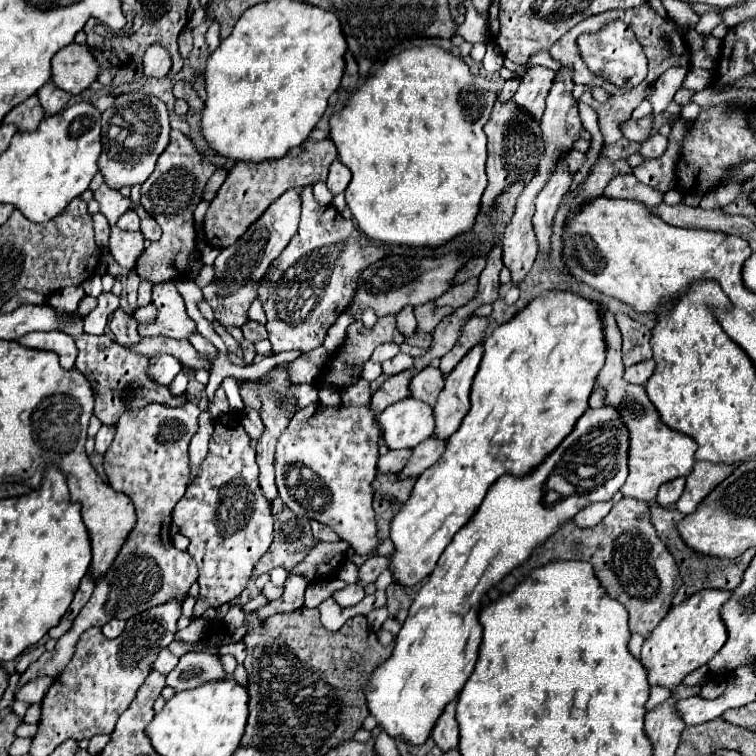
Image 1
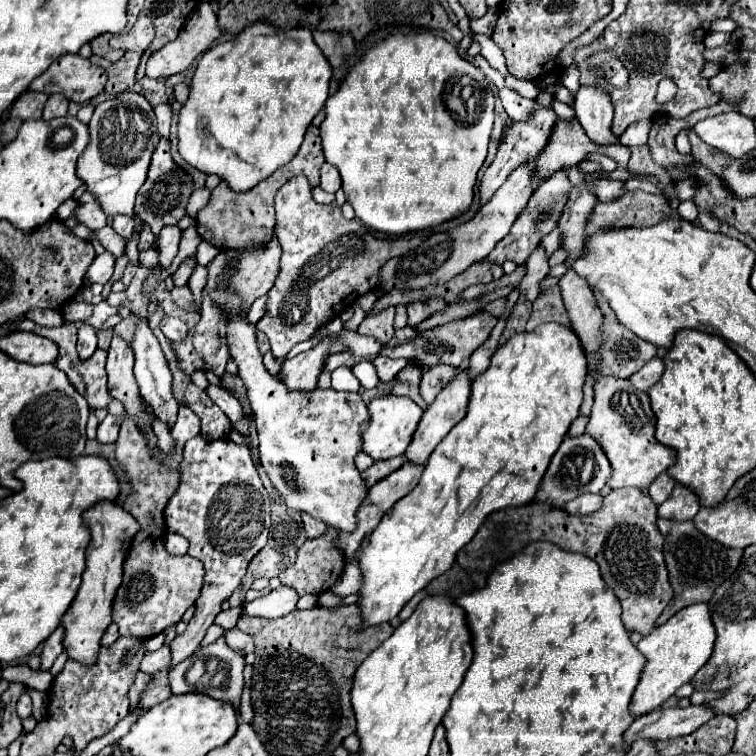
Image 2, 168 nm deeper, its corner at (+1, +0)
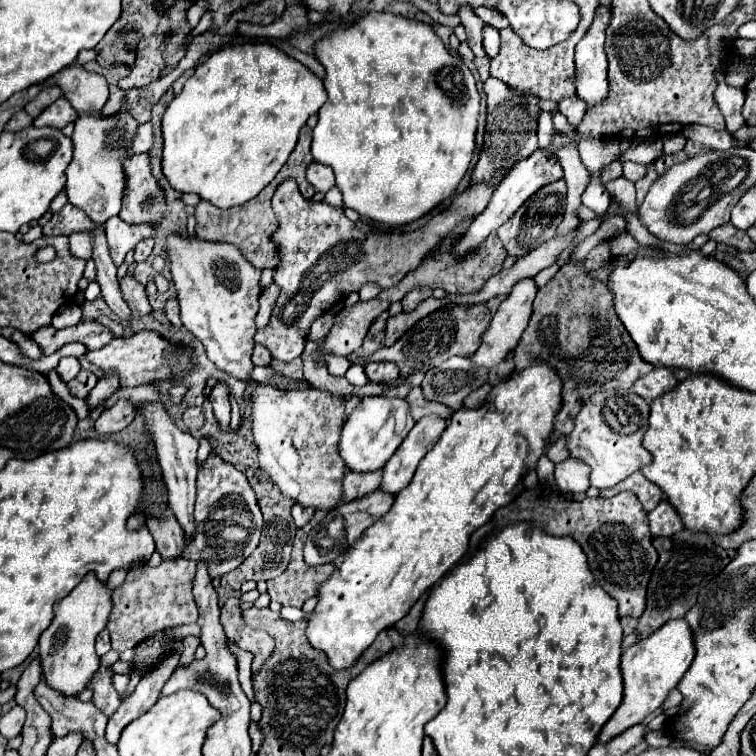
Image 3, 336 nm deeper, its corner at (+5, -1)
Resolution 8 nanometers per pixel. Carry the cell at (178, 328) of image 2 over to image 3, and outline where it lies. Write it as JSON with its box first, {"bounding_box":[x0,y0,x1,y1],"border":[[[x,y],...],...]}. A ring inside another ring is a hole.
{"bounding_box":[121,274,153,316],"border":[[[127,274],[121,280],[121,292],[123,292],[125,302],[131,306],[133,316],[147,316],[153,312],[149,300],[147,300],[147,294],[145,294],[145,286],[139,284],[131,274]]]}

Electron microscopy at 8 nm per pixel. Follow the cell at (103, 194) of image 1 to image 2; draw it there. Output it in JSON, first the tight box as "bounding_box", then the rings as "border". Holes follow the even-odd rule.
{"bounding_box":[73,193,107,229],"border":[[[83,193],[81,195],[79,205],[73,211],[73,217],[81,225],[85,225],[89,229],[101,229],[101,227],[107,225],[107,217],[105,217],[105,213],[101,211],[101,207],[97,205],[97,201],[95,201],[95,197],[91,193]]]}

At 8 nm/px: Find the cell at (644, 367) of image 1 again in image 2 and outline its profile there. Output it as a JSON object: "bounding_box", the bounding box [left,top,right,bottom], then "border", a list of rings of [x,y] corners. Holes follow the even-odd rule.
{"bounding_box":[629,357,665,393],"border":[[[655,357],[655,359],[651,359],[647,365],[643,365],[637,373],[633,373],[633,375],[629,377],[629,381],[631,381],[633,387],[637,387],[637,389],[641,389],[641,391],[647,393],[647,391],[661,379],[663,371],[665,371],[663,359]]]}

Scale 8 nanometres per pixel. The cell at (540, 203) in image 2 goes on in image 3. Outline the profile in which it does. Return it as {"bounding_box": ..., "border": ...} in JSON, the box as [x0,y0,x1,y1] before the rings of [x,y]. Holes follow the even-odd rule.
{"bounding_box":[499,180,567,256],"border":[[[557,180],[551,182],[547,186],[543,186],[541,190],[537,190],[517,212],[515,216],[505,222],[499,228],[499,240],[503,244],[503,248],[507,250],[509,256],[525,256],[527,252],[531,252],[533,248],[541,246],[545,240],[549,240],[555,234],[557,224],[563,220],[563,212],[565,212],[565,202],[567,202],[567,184],[565,180]]]}

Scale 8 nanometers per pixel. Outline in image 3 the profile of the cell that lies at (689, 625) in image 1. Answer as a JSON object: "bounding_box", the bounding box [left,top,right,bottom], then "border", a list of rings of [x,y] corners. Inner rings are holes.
{"bounding_box":[601,618,697,742],"border":[[[683,618],[665,622],[661,628],[657,628],[657,632],[653,632],[645,640],[625,648],[621,656],[621,672],[623,672],[623,684],[625,684],[623,702],[621,702],[621,708],[609,720],[609,724],[605,724],[605,728],[601,730],[601,742],[609,742],[623,730],[643,722],[643,718],[647,718],[651,712],[661,708],[667,694],[673,688],[677,688],[679,680],[685,676],[685,672],[693,664],[695,652],[697,650],[695,650],[693,630]]]}

